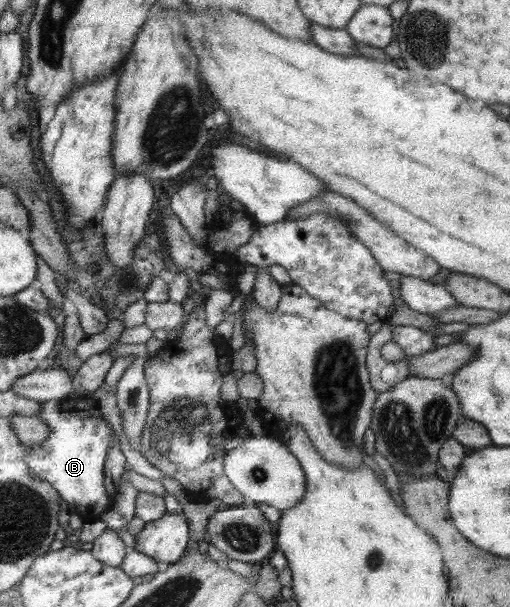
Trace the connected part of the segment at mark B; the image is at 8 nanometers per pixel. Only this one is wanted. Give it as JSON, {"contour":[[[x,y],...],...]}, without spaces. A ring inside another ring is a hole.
{"contour":[[[67,398],[63,401],[51,400],[42,402],[42,408],[38,416],[44,419],[44,422],[51,428],[50,436],[39,445],[34,445],[27,449],[27,464],[30,465],[34,477],[47,480],[60,493],[62,499],[65,500],[71,512],[77,513],[85,522],[93,523],[102,519],[102,515],[112,509],[114,496],[110,495],[110,491],[106,488],[106,464],[107,454],[112,448],[115,435],[111,423],[103,419],[103,413],[99,409],[95,409],[95,405],[91,405],[89,401],[77,401],[71,399],[73,403],[69,403]]]}

